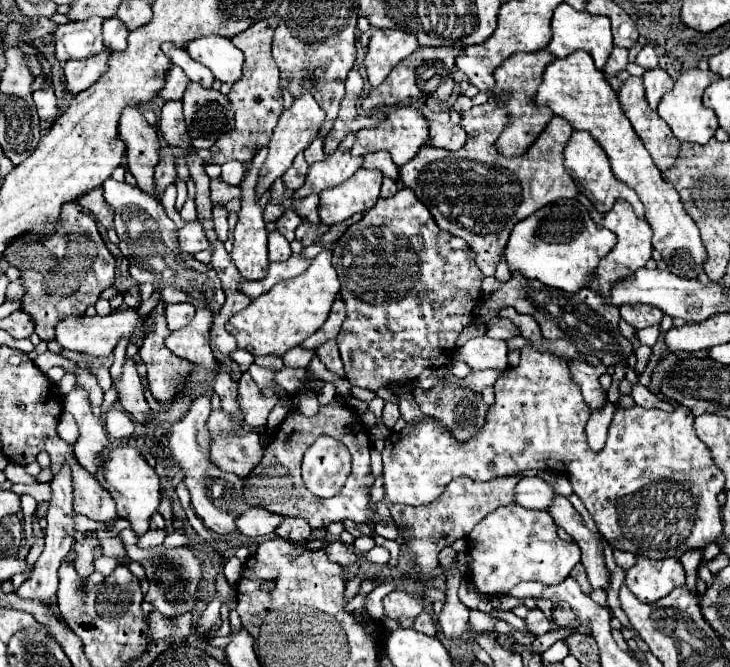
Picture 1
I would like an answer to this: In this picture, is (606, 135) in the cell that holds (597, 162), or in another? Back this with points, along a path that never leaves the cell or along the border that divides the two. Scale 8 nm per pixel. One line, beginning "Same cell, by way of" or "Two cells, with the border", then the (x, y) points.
Two cells, with the border (573, 130), (585, 131), (592, 135), (606, 152), (614, 175), (620, 181), (626, 183), (630, 189), (633, 189), (639, 198)

